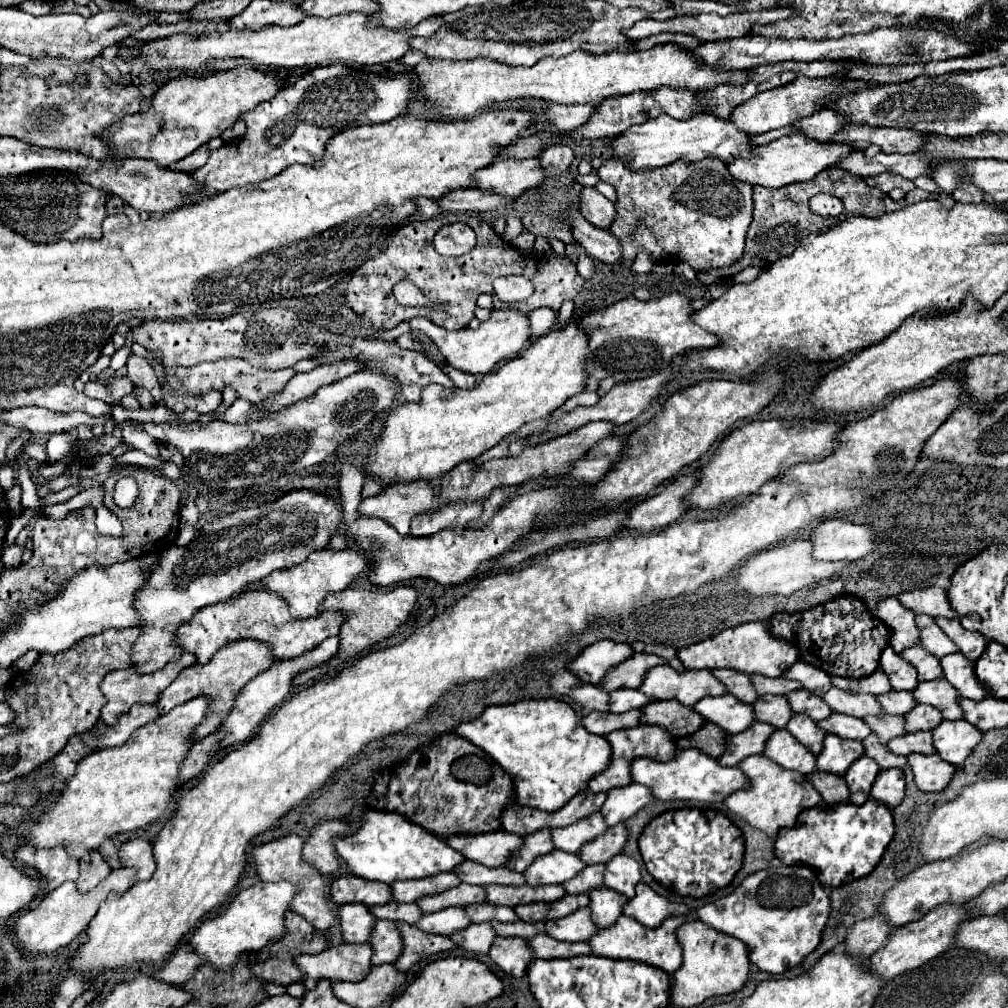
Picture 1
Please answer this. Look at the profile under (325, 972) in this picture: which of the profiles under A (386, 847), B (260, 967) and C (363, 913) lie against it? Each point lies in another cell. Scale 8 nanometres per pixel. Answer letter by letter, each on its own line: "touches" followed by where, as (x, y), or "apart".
A: apart
B: touches (309, 954)
C: touches (357, 943)

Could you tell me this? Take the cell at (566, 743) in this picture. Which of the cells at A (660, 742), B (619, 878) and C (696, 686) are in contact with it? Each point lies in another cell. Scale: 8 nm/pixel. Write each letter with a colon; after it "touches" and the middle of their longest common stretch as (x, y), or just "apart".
A: touches (609, 763)
B: apart
C: apart

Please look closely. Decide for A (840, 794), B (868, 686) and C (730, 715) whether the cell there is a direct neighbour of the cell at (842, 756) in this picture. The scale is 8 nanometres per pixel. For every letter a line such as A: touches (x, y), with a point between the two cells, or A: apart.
A: touches (830, 772)
B: apart
C: apart

